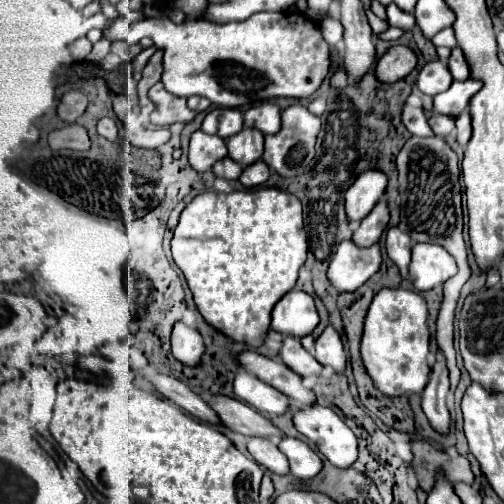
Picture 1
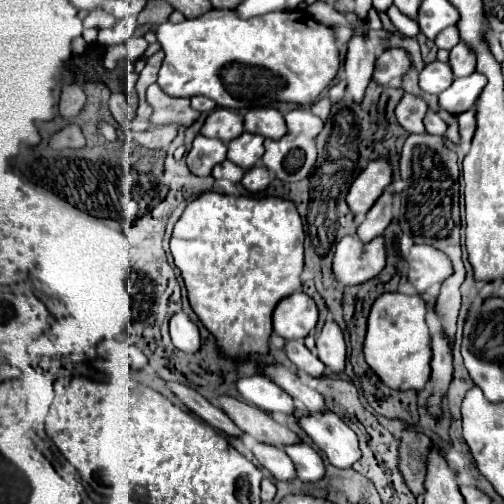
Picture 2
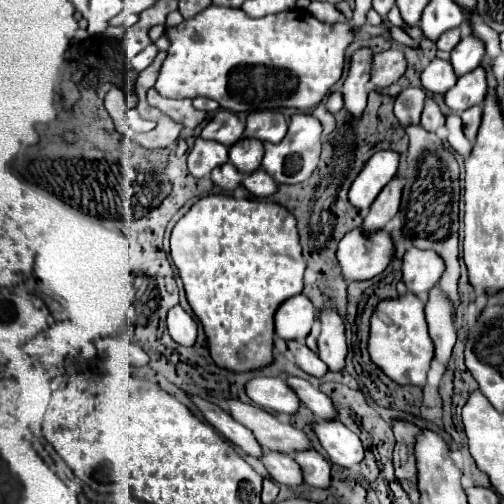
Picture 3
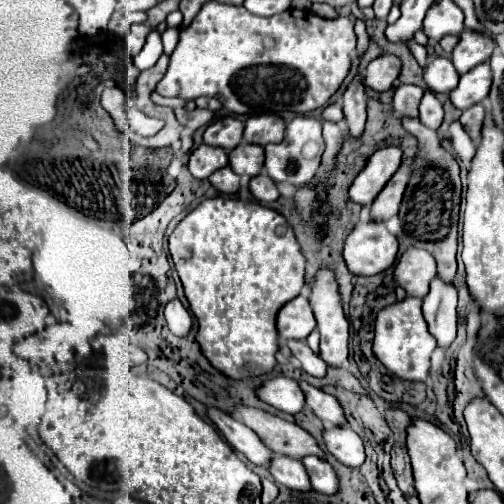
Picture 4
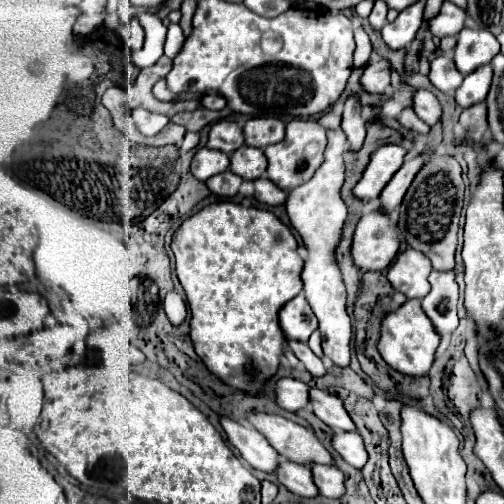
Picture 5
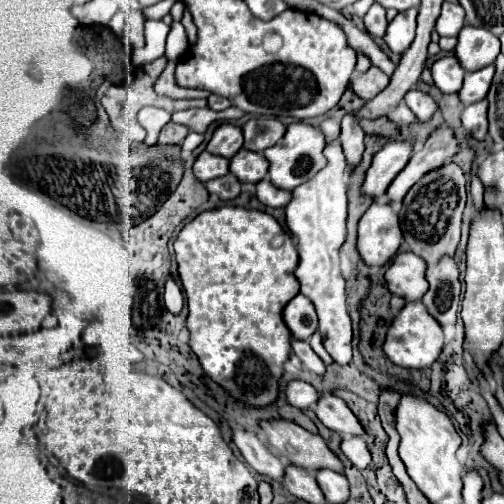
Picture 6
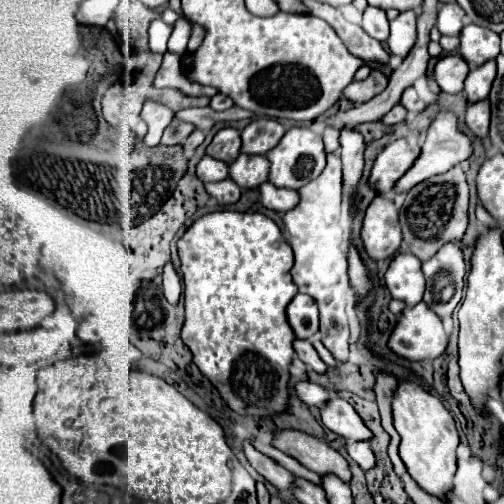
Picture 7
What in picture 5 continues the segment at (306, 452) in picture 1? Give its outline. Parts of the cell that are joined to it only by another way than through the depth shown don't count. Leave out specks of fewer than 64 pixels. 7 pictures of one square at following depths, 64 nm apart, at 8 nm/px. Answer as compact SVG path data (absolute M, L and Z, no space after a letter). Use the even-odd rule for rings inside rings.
M312 464L312 474L314 474L314 484L318 486L320 494L326 498L342 498L346 492L344 486L344 474L336 466L320 466Z

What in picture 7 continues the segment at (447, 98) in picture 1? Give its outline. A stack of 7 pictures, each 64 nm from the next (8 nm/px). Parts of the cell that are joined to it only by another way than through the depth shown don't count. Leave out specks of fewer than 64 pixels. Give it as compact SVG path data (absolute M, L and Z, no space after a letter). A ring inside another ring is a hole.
M488 60L482 66L472 68L466 78L466 84L464 84L468 102L472 104L478 100L484 100L490 94L494 78L496 78L496 60Z

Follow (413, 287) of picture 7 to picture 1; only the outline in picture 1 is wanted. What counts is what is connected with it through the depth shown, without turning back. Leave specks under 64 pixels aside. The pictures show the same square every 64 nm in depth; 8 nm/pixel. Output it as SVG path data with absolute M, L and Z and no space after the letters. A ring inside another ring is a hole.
M414 244L410 280L416 290L430 290L456 274L456 262L438 244Z

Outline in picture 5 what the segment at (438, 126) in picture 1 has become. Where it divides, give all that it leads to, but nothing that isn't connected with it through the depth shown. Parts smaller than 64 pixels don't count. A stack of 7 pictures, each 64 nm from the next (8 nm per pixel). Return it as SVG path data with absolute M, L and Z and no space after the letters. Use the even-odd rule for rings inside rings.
M416 90L414 92L414 96L412 96L412 110L428 126L436 124L438 118L440 118L440 114L442 114L438 98L432 92L428 92L428 90Z

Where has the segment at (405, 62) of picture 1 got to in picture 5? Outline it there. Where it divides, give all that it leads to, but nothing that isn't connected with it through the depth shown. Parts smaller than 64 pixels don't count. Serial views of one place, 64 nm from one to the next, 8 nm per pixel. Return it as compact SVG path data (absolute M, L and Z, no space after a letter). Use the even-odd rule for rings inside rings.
M374 58L360 76L360 86L368 94L386 94L390 90L390 62Z

